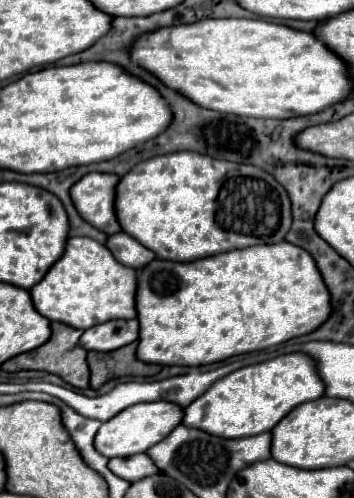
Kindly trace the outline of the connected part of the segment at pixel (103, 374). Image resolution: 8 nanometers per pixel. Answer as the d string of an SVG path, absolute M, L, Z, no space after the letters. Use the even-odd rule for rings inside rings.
M133 342L125 348L119 348L115 352L109 352L109 354L89 352L87 354L87 364L91 370L89 388L99 388L111 376L121 376L121 374L155 376L161 370L159 364L145 364L145 362L137 360L135 350L137 350L137 342Z

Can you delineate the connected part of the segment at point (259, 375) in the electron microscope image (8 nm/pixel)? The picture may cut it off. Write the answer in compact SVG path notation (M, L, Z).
M299 352L281 354L273 360L239 368L217 380L205 394L187 406L183 424L223 438L255 436L271 432L295 406L317 400L323 394L323 380L317 376L315 362L311 362L311 358Z

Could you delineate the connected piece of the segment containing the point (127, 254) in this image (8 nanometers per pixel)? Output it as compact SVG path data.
M125 232L109 236L105 246L111 250L115 260L119 260L123 266L129 266L129 268L145 266L147 262L151 262L155 258L155 254L151 250L141 246L135 238L131 238Z

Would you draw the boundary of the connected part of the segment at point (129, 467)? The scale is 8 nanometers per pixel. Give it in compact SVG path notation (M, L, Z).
M135 454L131 458L111 458L109 468L129 482L137 482L139 478L147 478L147 474L157 474L159 468L147 458L147 454Z

